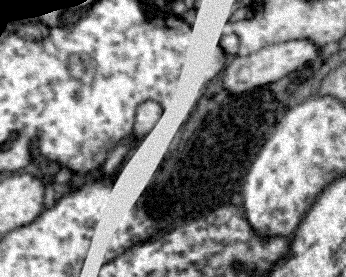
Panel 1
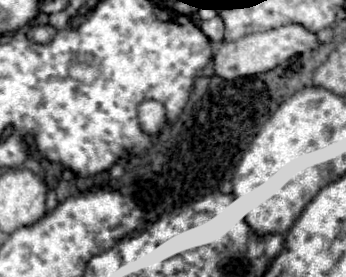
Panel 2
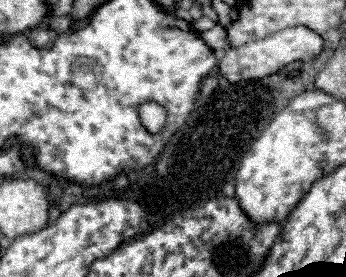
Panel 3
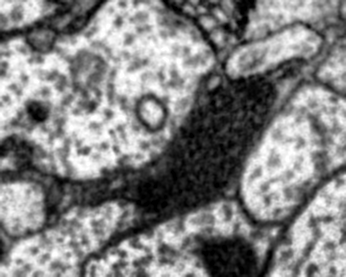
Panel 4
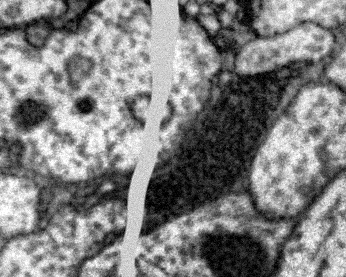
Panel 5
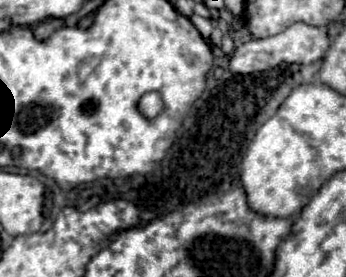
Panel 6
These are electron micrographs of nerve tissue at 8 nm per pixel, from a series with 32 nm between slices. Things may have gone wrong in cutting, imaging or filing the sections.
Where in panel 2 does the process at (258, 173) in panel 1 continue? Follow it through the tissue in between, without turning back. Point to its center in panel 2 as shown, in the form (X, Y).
(312, 131)

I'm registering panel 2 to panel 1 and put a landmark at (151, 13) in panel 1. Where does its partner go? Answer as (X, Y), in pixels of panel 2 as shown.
(156, 11)

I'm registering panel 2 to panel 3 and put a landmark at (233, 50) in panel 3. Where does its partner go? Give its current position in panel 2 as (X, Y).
(230, 42)

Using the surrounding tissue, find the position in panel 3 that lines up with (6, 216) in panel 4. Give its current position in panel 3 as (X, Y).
(5, 217)

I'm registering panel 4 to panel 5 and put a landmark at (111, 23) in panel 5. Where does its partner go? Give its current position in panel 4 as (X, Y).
(124, 19)

